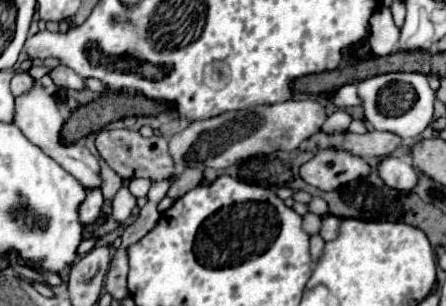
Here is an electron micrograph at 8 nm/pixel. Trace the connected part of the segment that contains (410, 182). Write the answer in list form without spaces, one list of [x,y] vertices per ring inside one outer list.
[[[385,157],[379,165],[379,175],[391,189],[401,193],[411,193],[419,181],[415,169],[397,157]]]

